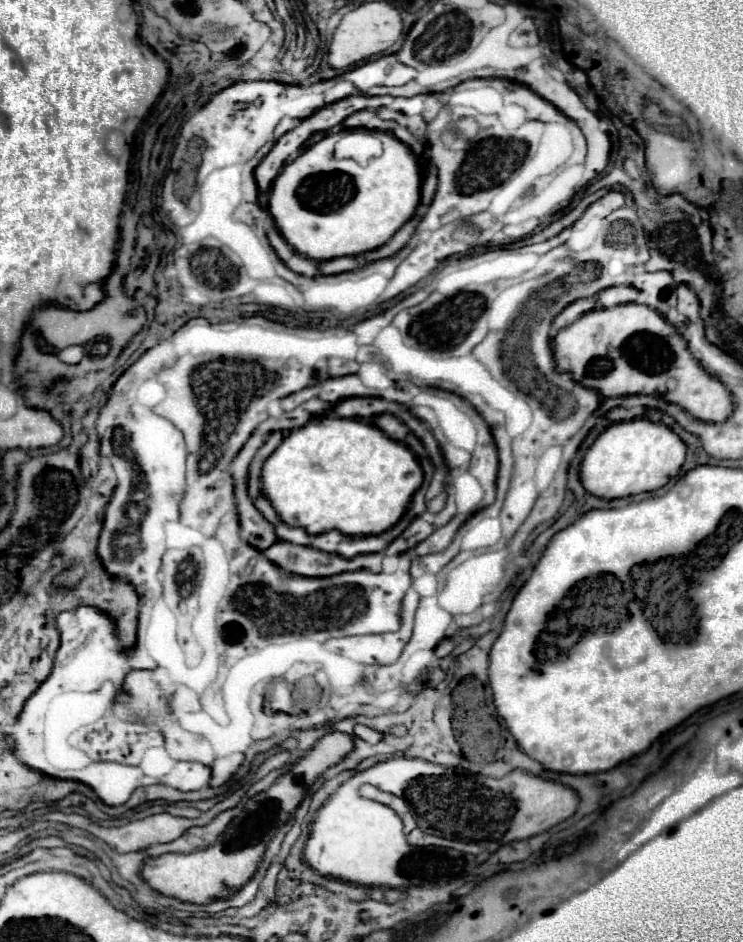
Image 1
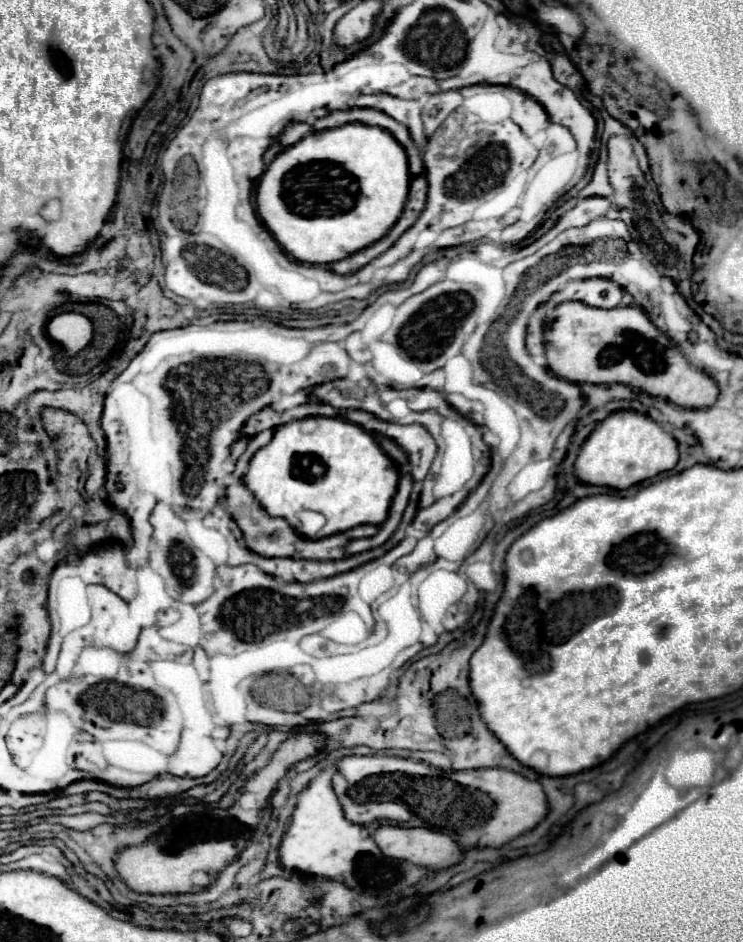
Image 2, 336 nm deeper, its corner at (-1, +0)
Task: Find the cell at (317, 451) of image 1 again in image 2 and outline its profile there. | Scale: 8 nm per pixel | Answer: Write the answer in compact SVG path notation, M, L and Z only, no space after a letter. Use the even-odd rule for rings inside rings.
M307 417L287 425L279 425L275 429L275 437L269 445L259 449L249 463L249 471L245 475L245 485L255 495L255 499L263 505L263 509L271 517L287 519L295 529L301 527L297 513L299 511L317 511L327 519L325 537L343 533L357 525L379 525L387 519L393 495L397 491L399 473L389 455L377 445L371 433L359 429L359 425L343 419L343 417Z

